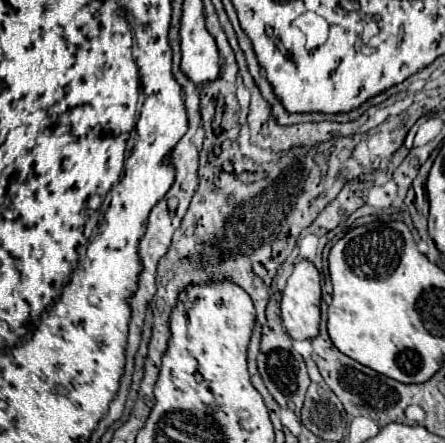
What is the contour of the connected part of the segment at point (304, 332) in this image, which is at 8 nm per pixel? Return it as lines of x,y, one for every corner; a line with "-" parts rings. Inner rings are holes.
302,260
294,266
292,276
286,282
286,288
282,292
280,300
280,318
284,322
286,332
294,340
312,340
318,336
318,324
320,324
320,274
314,268
312,262

